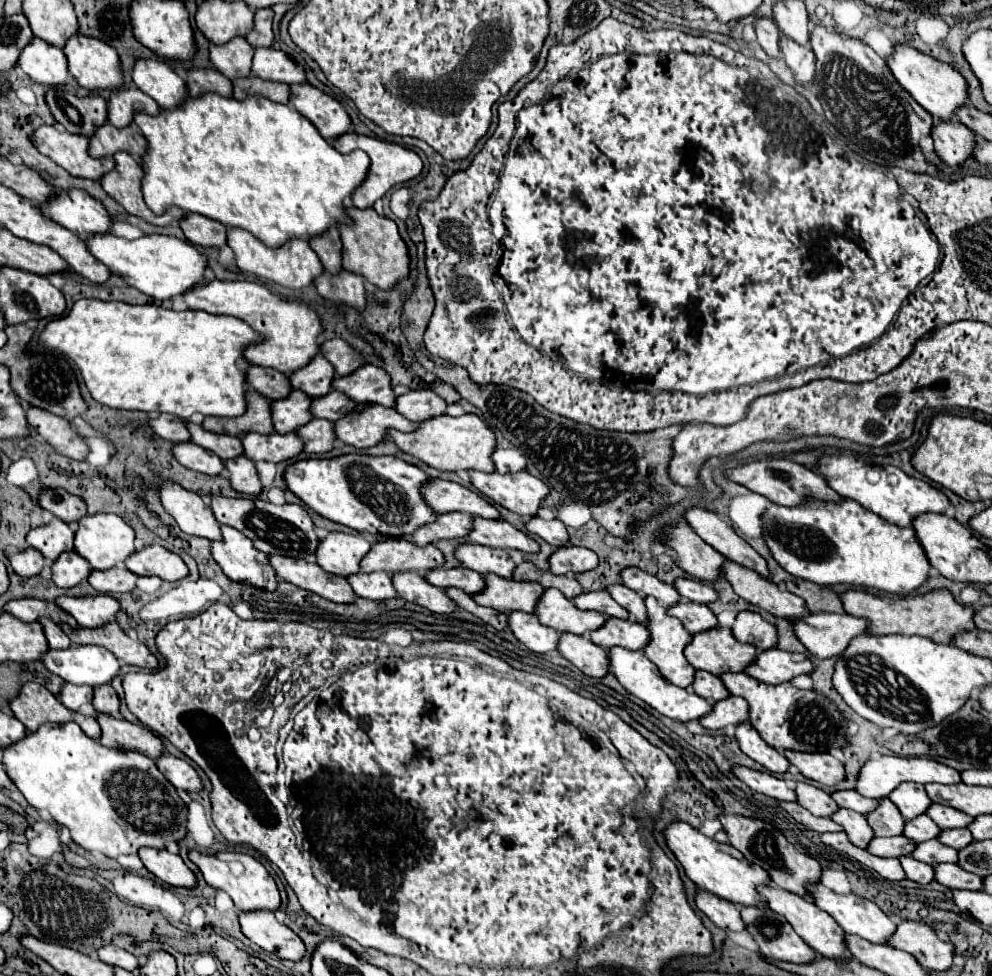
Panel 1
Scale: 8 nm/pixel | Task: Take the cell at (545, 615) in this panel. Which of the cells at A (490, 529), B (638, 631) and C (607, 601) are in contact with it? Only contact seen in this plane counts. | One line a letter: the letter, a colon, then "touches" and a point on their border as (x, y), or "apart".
A: apart
B: touches (598, 627)
C: touches (588, 610)

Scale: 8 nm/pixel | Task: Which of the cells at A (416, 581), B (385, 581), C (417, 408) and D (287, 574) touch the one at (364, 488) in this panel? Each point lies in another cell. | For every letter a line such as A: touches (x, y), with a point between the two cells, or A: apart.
A: apart
B: apart
C: apart
D: apart

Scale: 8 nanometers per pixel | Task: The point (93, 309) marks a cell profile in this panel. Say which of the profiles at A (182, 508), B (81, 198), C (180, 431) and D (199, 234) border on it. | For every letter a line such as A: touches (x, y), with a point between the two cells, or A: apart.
A: apart
B: apart
C: touches (173, 415)
D: apart

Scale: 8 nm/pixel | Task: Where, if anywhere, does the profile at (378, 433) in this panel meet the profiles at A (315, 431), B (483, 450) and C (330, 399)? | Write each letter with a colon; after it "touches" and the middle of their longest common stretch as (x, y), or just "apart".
A: touches (335, 432)
B: touches (401, 431)
C: touches (346, 414)

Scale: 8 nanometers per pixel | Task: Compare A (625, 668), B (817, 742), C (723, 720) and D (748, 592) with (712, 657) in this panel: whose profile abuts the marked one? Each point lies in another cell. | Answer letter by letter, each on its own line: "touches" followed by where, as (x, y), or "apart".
A: apart
B: touches (732, 672)
C: apart
D: apart

